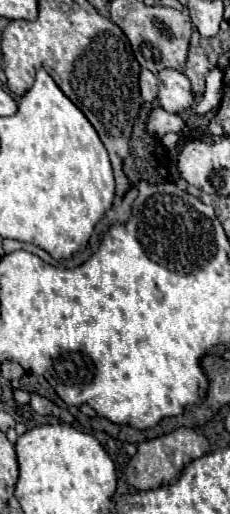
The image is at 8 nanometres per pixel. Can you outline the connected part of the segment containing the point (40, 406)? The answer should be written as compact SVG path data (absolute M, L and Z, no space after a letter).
M30 394L30 406L32 406L34 412L38 412L42 416L50 416L52 408L54 408L54 402L50 402L48 398L44 398L40 394Z

